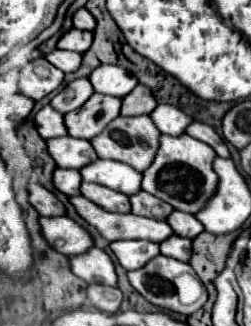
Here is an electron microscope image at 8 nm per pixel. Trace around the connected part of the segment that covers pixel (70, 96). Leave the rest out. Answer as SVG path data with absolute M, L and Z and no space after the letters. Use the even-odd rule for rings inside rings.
M74 79L60 93L56 93L52 97L50 105L54 109L58 109L60 113L70 113L70 111L80 109L80 105L84 105L92 93L94 93L94 89L92 89L90 79Z

